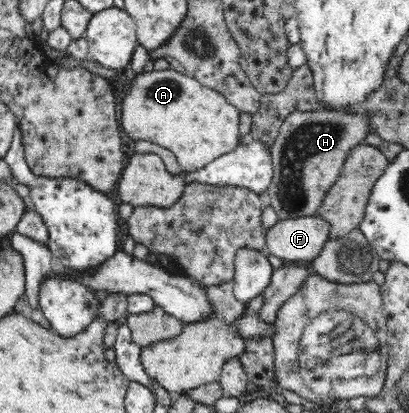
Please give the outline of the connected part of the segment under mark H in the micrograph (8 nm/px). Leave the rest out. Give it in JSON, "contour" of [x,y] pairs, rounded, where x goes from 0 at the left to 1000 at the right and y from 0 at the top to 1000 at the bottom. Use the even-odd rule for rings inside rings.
{"contour":[[[839,269],[716,271],[697,286],[663,356],[670,421],[655,455],[660,496],[687,533],[770,521],[790,470],[834,424],[853,368],[900,329],[900,308],[900,286]]]}

